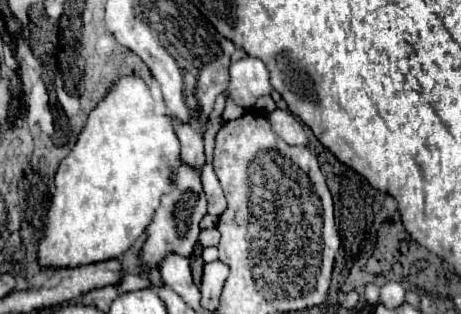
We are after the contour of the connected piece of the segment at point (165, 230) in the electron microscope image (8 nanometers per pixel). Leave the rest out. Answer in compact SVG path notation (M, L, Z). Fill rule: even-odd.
M181 164L175 170L173 180L177 188L161 198L159 208L155 210L151 222L145 228L147 238L143 242L143 248L139 250L139 264L141 268L147 268L147 270L161 266L167 254L179 254L179 256L189 258L199 240L199 220L207 214L207 200L205 200L205 192L201 186L201 176L193 168Z

